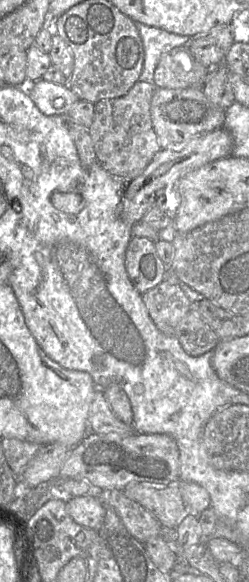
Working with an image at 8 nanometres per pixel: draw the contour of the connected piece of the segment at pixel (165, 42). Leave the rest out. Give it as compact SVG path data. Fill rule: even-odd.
M139 22L134 23L144 48L144 65L139 81L154 83L154 72L161 55L175 47L188 44L192 37L171 33Z

